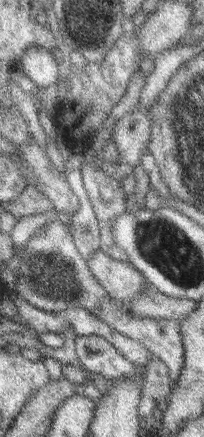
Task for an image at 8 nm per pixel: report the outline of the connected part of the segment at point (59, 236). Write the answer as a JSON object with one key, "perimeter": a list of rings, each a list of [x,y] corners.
{"perimeter":[[[58,218],[54,222],[48,224],[44,223],[43,231],[36,233],[33,238],[30,237],[25,244],[22,251],[22,258],[20,258],[20,264],[16,266],[16,273],[20,272],[20,279],[16,279],[16,292],[27,304],[32,307],[38,308],[45,312],[55,312],[64,309],[84,309],[88,313],[95,315],[96,318],[100,318],[104,324],[110,326],[114,332],[126,336],[142,344],[144,348],[147,348],[150,353],[154,353],[165,365],[169,372],[171,387],[174,388],[175,382],[180,376],[181,370],[184,366],[185,350],[182,346],[182,336],[180,336],[180,319],[174,320],[152,320],[150,318],[136,319],[132,317],[130,310],[126,309],[125,304],[116,302],[104,291],[104,288],[100,285],[100,282],[94,279],[90,267],[87,262],[79,254],[74,245],[72,235],[68,231],[68,227],[61,223]]]}

